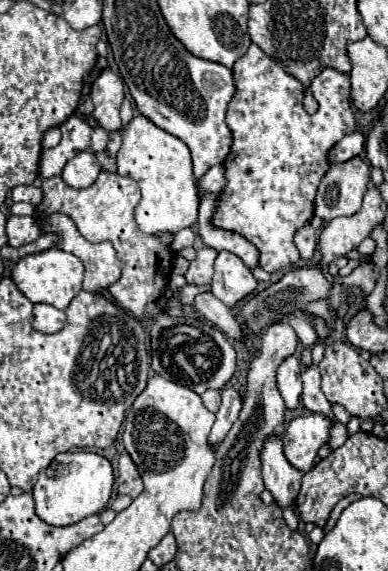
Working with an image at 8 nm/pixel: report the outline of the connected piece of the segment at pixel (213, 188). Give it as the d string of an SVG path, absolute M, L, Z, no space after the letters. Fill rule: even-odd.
M223 164L213 166L201 180L199 180L199 188L203 192L221 192L225 188L225 172L223 172Z

